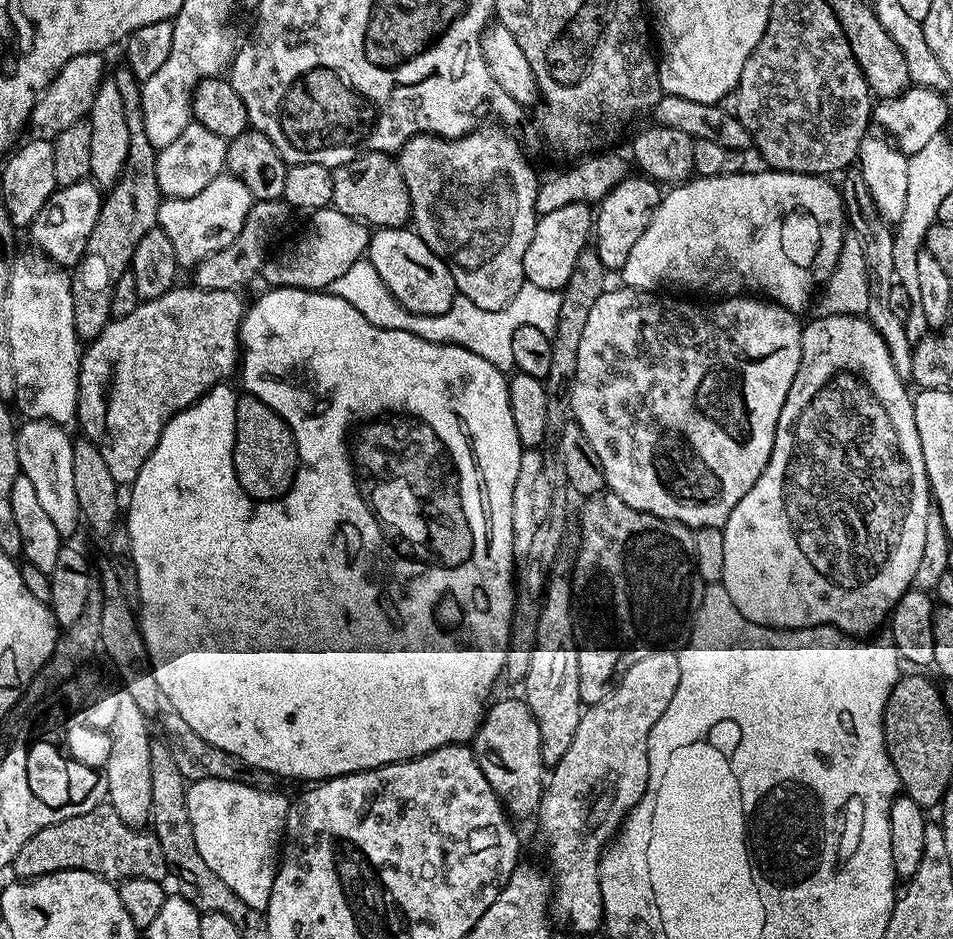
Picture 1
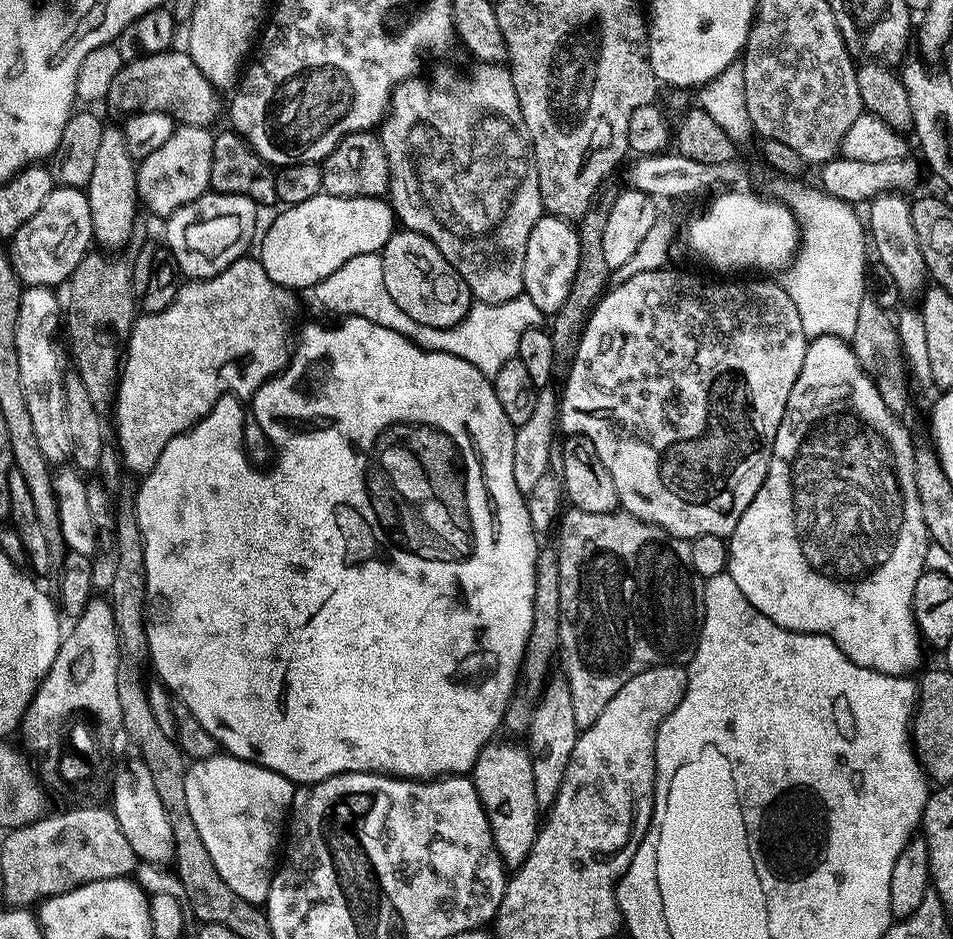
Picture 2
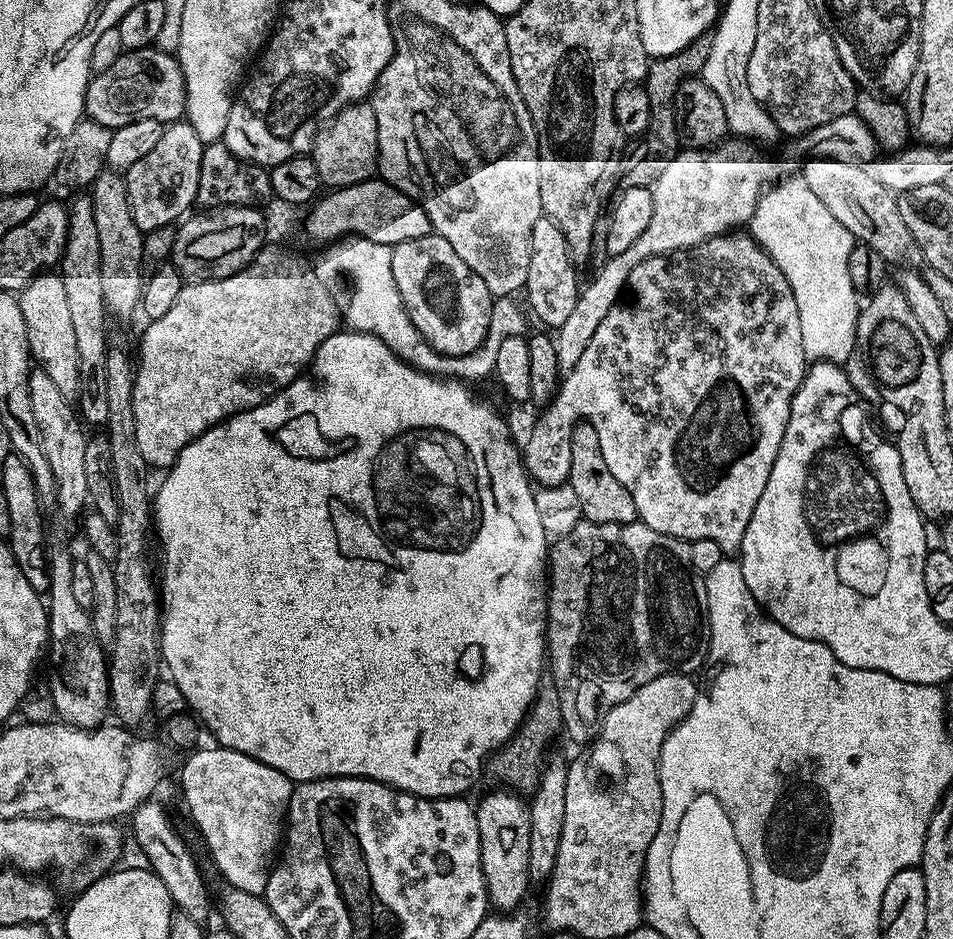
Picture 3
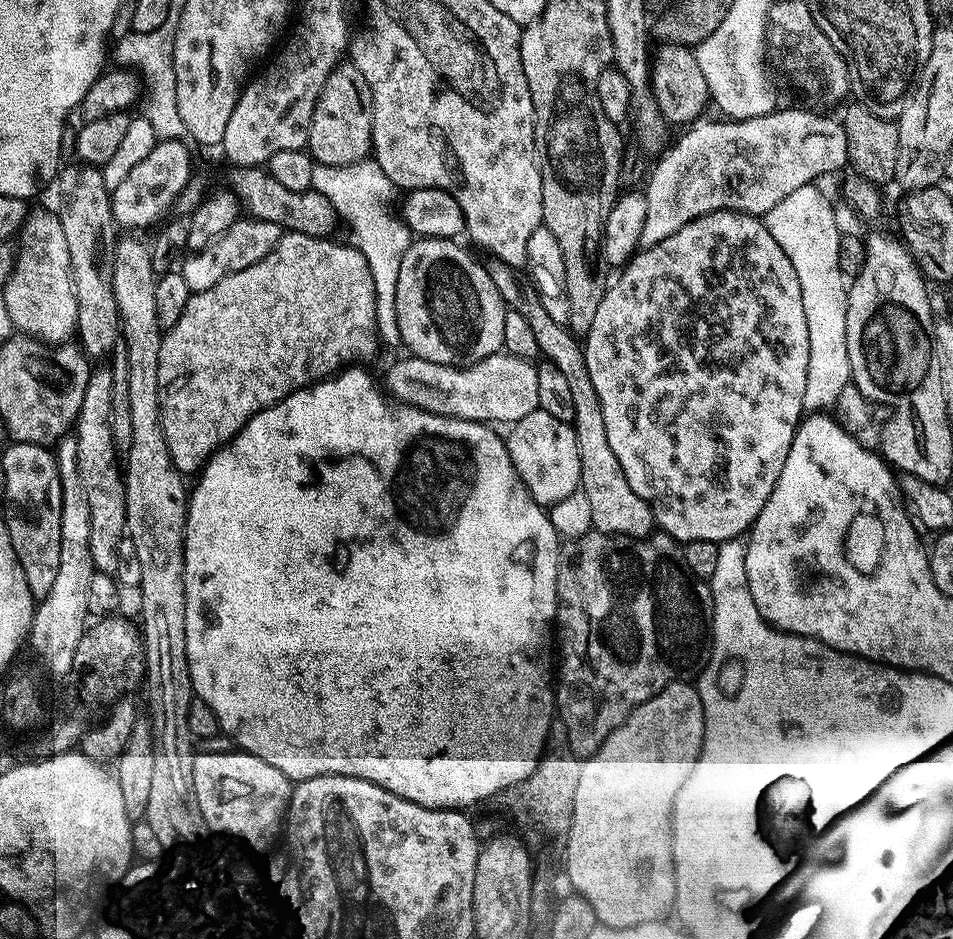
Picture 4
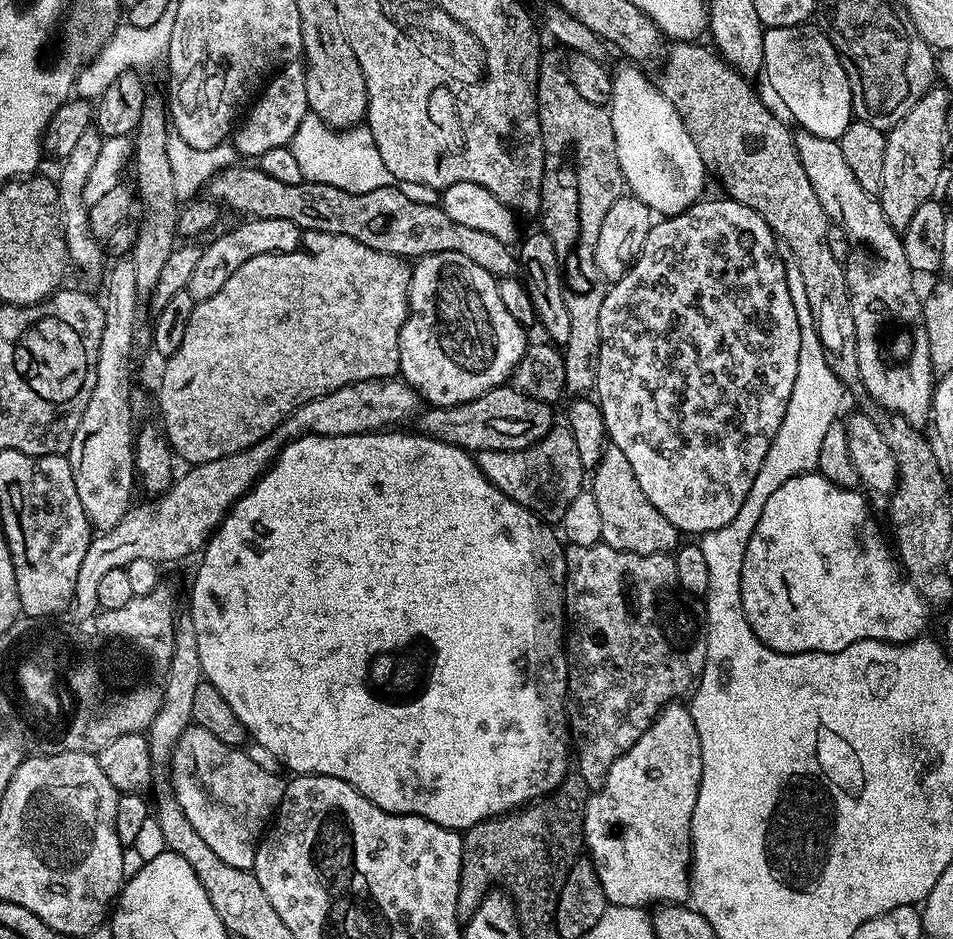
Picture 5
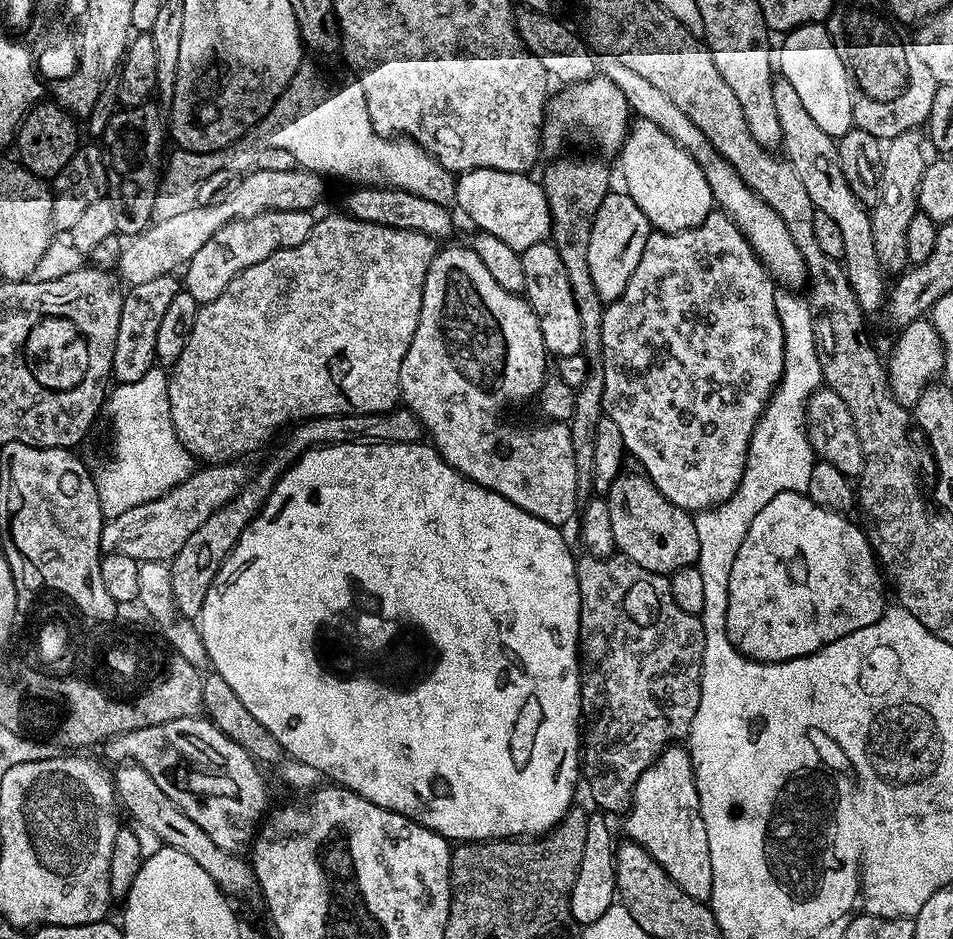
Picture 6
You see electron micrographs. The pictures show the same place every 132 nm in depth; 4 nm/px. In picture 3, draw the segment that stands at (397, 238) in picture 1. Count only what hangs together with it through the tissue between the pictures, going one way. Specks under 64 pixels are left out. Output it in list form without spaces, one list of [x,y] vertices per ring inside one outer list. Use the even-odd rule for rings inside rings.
[[[433,234],[395,245],[392,269],[404,308],[431,348],[446,356],[465,356],[488,337],[492,292],[486,282],[454,254],[454,246],[450,246],[446,238]]]

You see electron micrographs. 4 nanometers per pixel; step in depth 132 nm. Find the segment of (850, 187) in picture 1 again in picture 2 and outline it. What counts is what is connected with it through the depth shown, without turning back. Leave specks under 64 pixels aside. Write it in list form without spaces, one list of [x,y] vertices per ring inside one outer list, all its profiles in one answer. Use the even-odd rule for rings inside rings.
[[[865,294],[858,306],[858,326],[854,326],[850,343],[858,362],[864,368],[864,373],[878,386],[882,402],[886,402],[891,412],[904,414],[908,408],[910,380],[906,375],[905,365],[900,361],[902,353],[897,321],[888,316],[889,309],[883,308],[875,295]]]

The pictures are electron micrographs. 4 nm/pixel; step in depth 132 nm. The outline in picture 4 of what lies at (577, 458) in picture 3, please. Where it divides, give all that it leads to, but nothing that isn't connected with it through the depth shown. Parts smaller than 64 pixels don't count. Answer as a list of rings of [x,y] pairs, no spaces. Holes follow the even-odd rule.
[[[495,258],[487,261],[486,267],[498,294],[503,298],[505,305],[511,311],[522,314],[530,326],[530,331],[534,333],[534,339],[538,341],[538,353],[547,363],[553,364],[562,373],[568,385],[570,394],[574,398],[574,418],[571,425],[576,429],[576,441],[578,442],[578,458],[580,459],[580,488],[590,498],[590,518],[595,531],[605,532],[611,536],[632,536],[636,540],[643,540],[645,536],[651,536],[654,531],[654,517],[652,505],[647,500],[636,493],[630,486],[618,458],[614,458],[614,450],[610,450],[610,438],[606,438],[606,422],[602,418],[602,404],[598,402],[598,394],[594,394],[594,384],[590,382],[590,374],[586,370],[586,358],[581,341],[565,325],[554,322],[550,314],[546,311],[546,306],[542,306],[542,298],[536,293],[531,283],[519,280],[517,269],[508,267],[507,264]]]

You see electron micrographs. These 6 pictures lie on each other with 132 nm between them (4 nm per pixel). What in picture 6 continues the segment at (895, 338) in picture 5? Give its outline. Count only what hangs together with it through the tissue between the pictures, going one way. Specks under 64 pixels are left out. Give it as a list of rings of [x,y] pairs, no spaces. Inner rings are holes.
[[[783,78],[773,79],[774,107],[778,114],[778,123],[782,126],[782,152],[788,164],[794,166],[794,174],[802,178],[802,186],[806,186],[806,194],[810,194],[810,202],[816,211],[831,217],[839,227],[845,246],[842,259],[848,281],[858,298],[860,308],[865,314],[879,313],[886,303],[886,273],[878,262],[878,254],[874,252],[874,234],[872,233],[872,217],[869,209],[850,190],[850,182],[846,182],[846,174],[842,174],[842,162],[838,162],[837,141],[806,111],[806,106],[798,98],[794,86]]]

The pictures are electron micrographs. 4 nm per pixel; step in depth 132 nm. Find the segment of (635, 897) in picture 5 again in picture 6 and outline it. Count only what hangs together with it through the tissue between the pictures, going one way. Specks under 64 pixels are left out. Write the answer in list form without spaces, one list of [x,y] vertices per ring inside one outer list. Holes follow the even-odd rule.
[[[673,746],[659,756],[638,778],[636,788],[632,791],[632,807],[626,813],[624,828],[628,831],[627,839],[640,844],[660,863],[662,870],[682,886],[686,894],[695,900],[705,902],[712,899],[714,870],[710,866],[710,842],[706,842],[706,826],[700,813],[700,799],[696,789],[696,775],[692,769],[692,757],[684,746]]]

